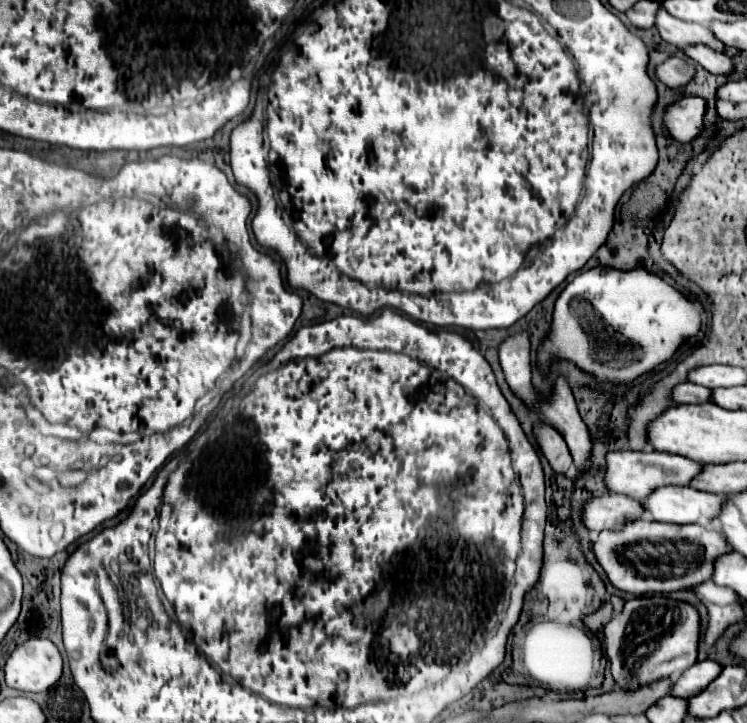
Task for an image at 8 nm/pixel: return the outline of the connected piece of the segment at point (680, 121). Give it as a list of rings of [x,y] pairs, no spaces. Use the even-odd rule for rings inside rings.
[[[682,98],[678,104],[668,106],[664,122],[674,140],[688,144],[696,140],[704,130],[706,100],[704,98]]]

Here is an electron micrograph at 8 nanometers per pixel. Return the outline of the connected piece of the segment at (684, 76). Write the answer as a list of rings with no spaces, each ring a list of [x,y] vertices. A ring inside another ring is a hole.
[[[668,58],[664,64],[656,68],[656,76],[668,86],[668,88],[684,88],[696,74],[696,68],[682,58]]]

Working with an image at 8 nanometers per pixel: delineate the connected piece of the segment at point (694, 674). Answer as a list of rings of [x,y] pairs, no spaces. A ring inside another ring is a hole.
[[[704,660],[696,662],[692,668],[688,668],[674,684],[672,684],[672,696],[692,698],[698,692],[702,692],[718,674],[722,672],[722,666],[716,660]]]

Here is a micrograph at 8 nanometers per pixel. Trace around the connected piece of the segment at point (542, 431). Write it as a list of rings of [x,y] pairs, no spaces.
[[[536,422],[534,434],[536,434],[536,440],[538,440],[544,456],[548,458],[552,470],[558,474],[566,474],[572,466],[572,456],[570,456],[570,450],[568,450],[564,438],[552,426],[542,424],[542,422]]]

